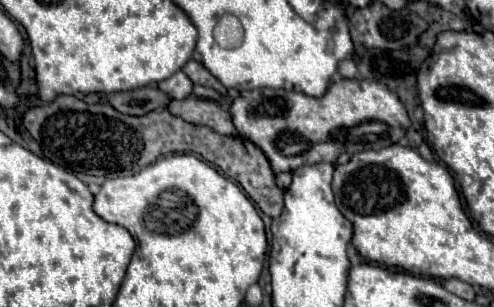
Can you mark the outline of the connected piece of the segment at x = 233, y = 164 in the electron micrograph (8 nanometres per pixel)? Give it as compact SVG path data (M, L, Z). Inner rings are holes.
M57 96L49 104L27 110L23 126L41 144L45 158L71 172L109 176L143 168L167 152L195 152L207 162L217 164L231 180L237 180L271 218L277 218L283 210L283 190L275 184L275 174L265 154L253 142L241 136L221 136L207 126L189 124L167 110L133 118L115 112L107 104L85 104L75 96Z

